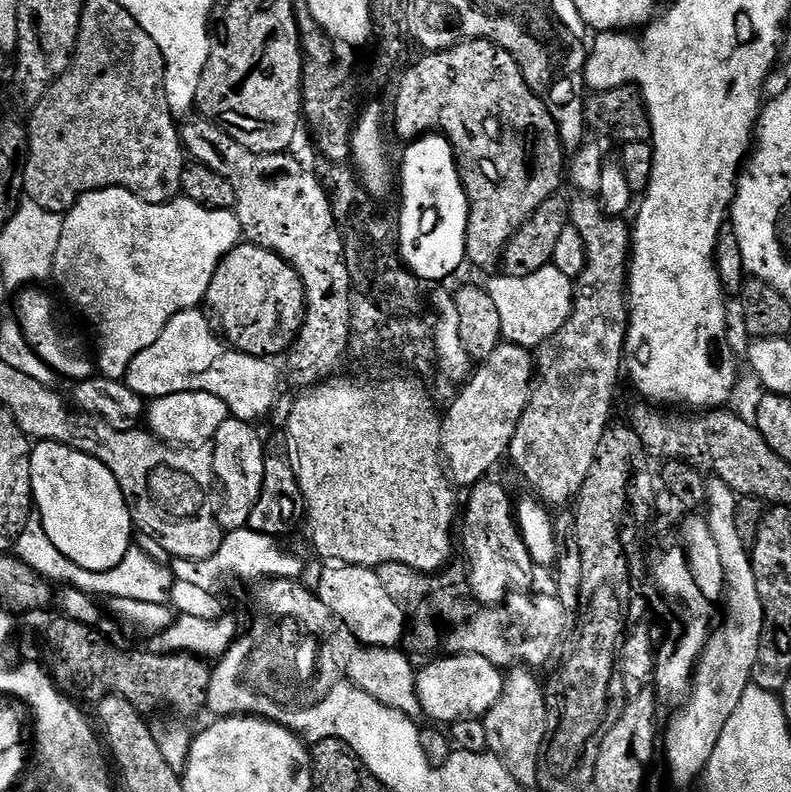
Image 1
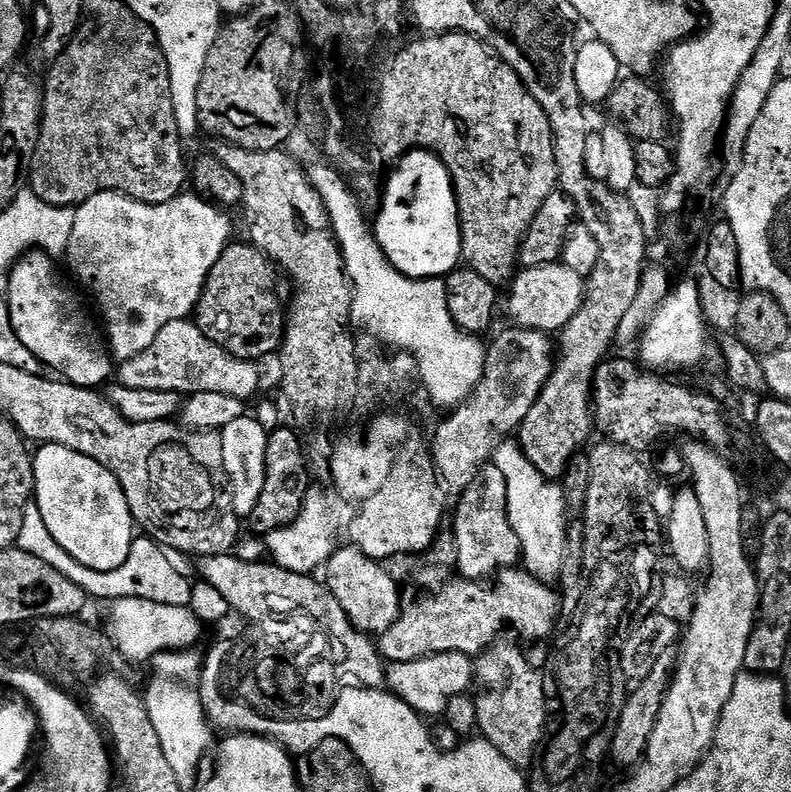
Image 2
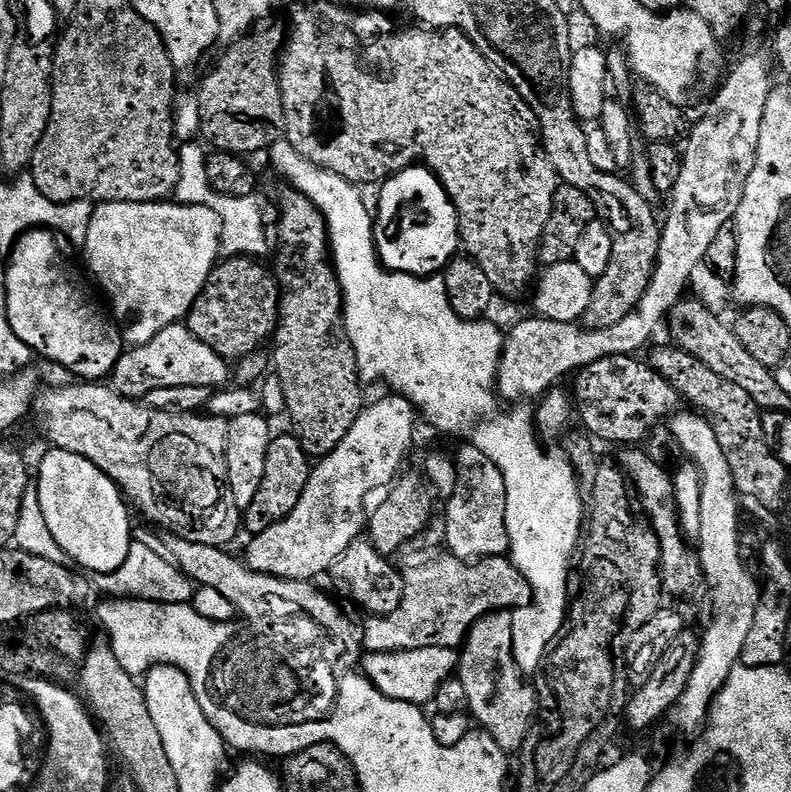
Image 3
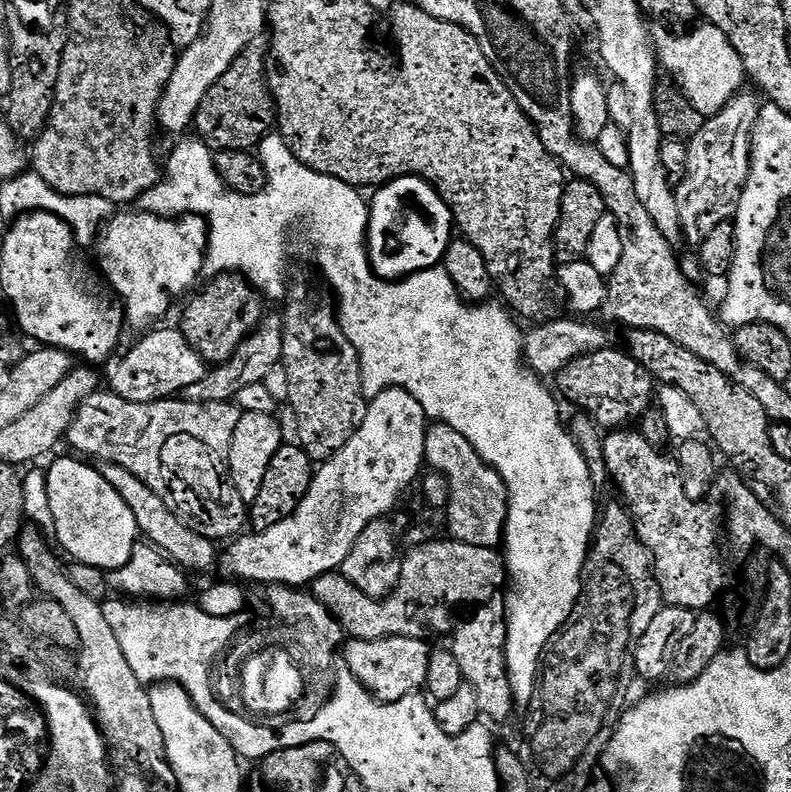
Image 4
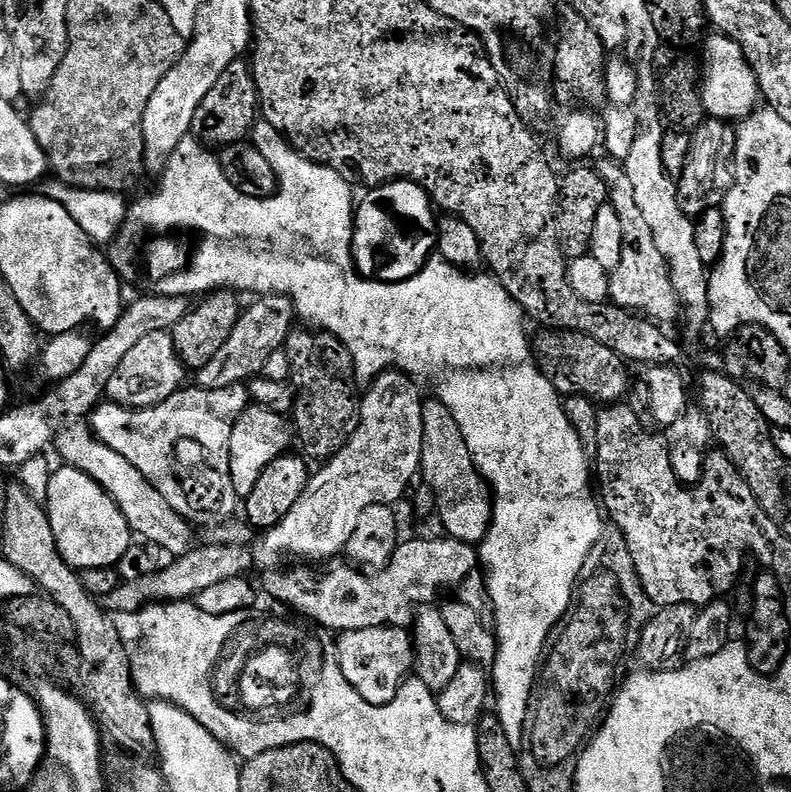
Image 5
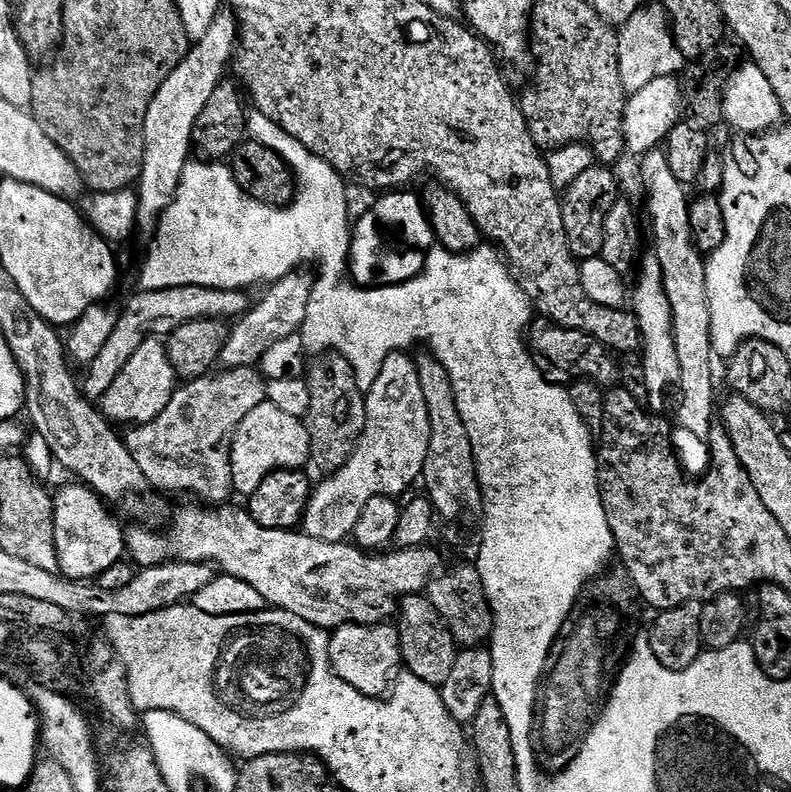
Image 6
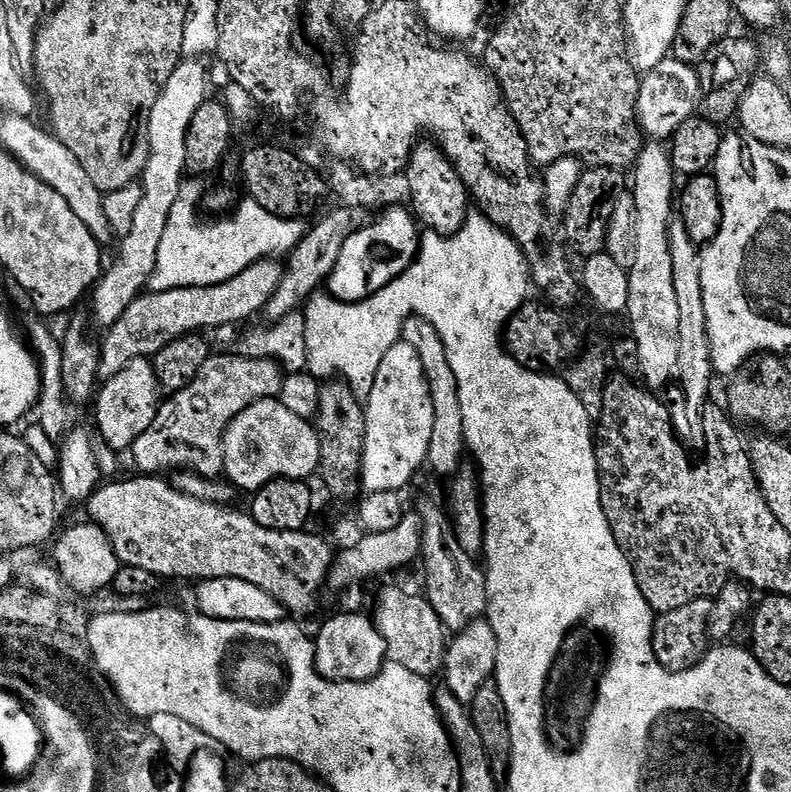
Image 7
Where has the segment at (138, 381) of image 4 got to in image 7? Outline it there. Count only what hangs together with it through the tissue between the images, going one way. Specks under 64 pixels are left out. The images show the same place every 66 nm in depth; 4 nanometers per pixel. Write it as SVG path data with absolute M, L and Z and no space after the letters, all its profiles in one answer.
M137 358L126 366L126 370L114 374L114 378L103 381L94 396L96 402L96 424L105 445L117 454L127 453L132 444L154 422L162 403L160 384L156 381L156 365L151 359Z

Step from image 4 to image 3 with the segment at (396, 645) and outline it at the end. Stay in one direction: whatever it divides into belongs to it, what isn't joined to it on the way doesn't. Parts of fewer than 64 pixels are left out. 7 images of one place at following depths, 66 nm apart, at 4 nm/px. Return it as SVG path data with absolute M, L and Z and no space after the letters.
M420 647L418 650L371 652L363 657L362 670L384 697L426 706L437 690L459 667L459 651L448 647Z

